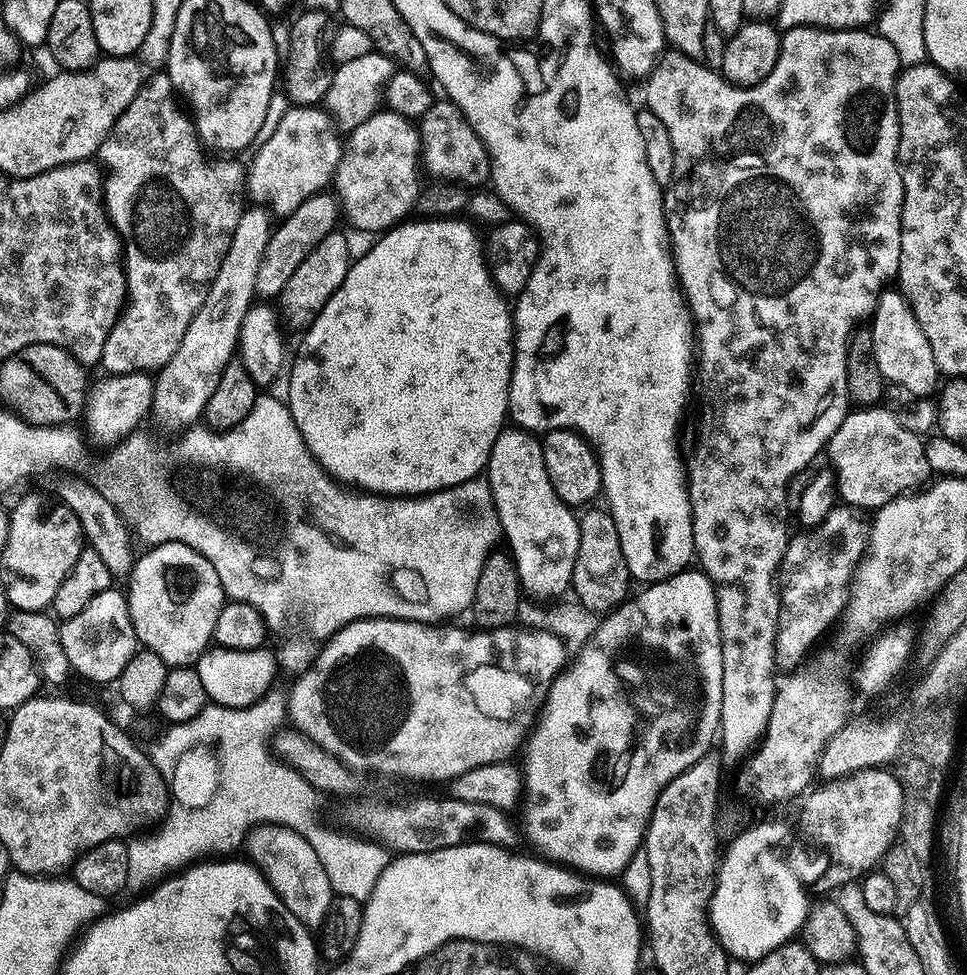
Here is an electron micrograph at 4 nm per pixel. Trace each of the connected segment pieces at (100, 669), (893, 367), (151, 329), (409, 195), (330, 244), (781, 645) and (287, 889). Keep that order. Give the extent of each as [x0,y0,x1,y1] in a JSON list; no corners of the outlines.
[[60,587,138,684],[870,290,942,397],[98,70,246,376],[334,110,422,234],[278,230,354,330],[776,506,870,673],[247,824,334,930]]

